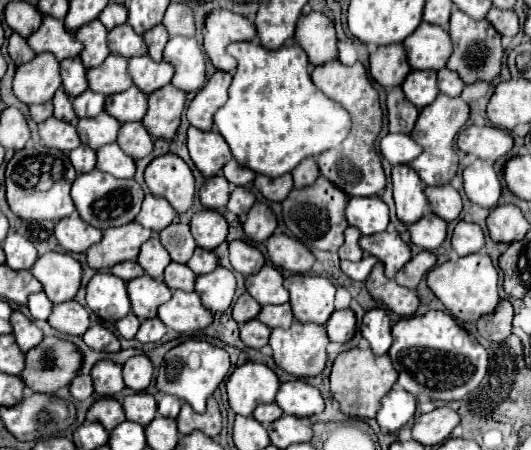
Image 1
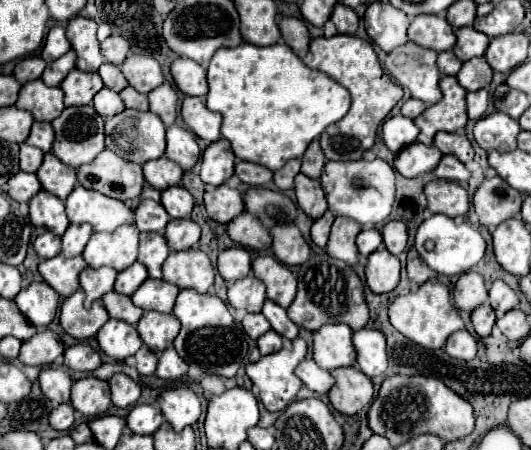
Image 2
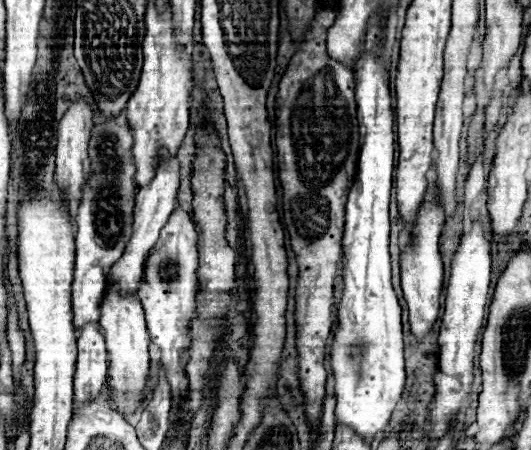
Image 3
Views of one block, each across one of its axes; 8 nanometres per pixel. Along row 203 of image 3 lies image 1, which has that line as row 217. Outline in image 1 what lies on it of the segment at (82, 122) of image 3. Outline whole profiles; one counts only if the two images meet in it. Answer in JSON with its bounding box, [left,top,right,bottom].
[54,212,102,252]

